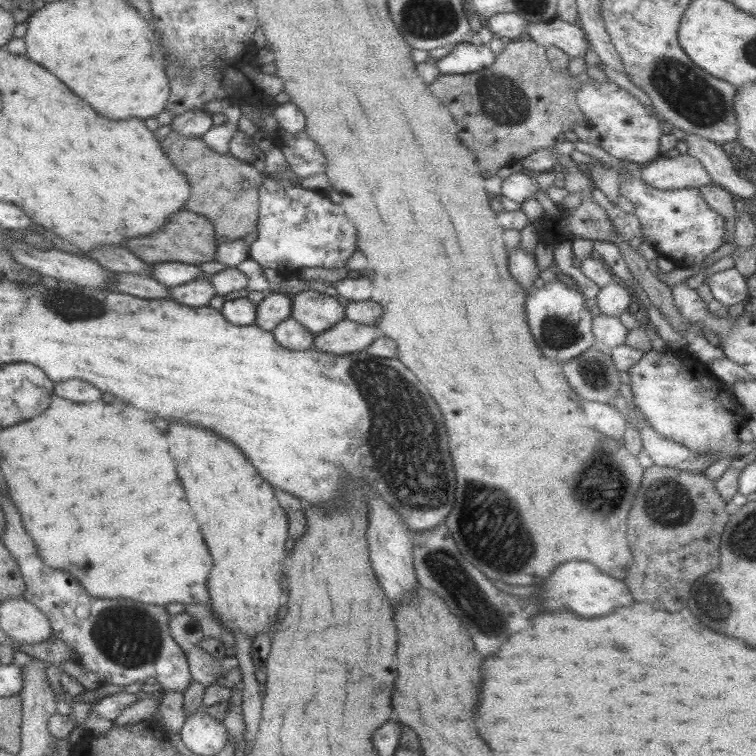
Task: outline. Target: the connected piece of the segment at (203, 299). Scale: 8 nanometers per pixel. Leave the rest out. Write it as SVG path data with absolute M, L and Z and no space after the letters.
M197 277L179 286L170 286L168 298L179 304L197 308L207 306L214 296L216 293L213 285L207 279Z

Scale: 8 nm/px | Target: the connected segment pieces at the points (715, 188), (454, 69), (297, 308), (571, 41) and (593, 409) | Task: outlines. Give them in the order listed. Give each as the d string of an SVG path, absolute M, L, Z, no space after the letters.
M715 184L699 187L698 191L707 203L707 206L711 210L719 213L719 216L723 217L722 244L732 242L734 239L734 224L736 220L736 213L733 207L735 197L724 188Z
M478 41L470 43L458 43L443 56L436 60L434 65L445 74L469 74L487 68L496 58L490 47Z
M314 287L289 296L290 317L315 335L344 319L344 308L328 289Z
M559 17L541 23L529 23L523 37L533 43L543 46L559 48L569 59L584 58L588 42L581 28L560 20Z
M582 401L585 418L601 434L616 441L621 441L627 422L622 414L608 403Z

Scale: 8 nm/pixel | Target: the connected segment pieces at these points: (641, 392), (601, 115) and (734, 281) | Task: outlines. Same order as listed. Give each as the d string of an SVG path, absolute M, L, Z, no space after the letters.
M663 347L660 352L649 350L626 370L634 400L634 406L643 414L650 427L667 440L682 444L692 452L698 454L710 454L716 452L718 458L736 456L737 446L740 441L735 437L739 423L744 423L745 418L740 414L741 408L735 404L731 389L719 379L711 376L705 363L699 363L692 356L680 351L673 351Z
M611 80L585 82L579 86L575 100L588 126L598 134L599 147L610 156L620 161L646 164L661 155L658 144L662 133L656 115Z
M735 267L709 274L705 281L711 296L721 305L730 307L749 298L746 278Z

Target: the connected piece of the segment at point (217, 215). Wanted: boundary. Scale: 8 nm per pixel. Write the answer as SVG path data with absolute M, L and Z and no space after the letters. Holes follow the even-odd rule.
M171 131L165 134L165 138L159 141L161 149L171 158L175 166L181 166L181 144L191 140L187 150L189 158L199 156L199 152L209 152L209 166L191 166L193 176L185 176L187 184L191 184L191 198L183 204L185 210L191 210L195 214L203 214L207 220L211 220L214 228L214 242L216 244L227 243L235 239L242 239L249 232L256 230L258 219L258 188L262 185L265 174L259 172L253 165L235 159L231 154L217 155L209 147L205 147L200 137L181 136ZM213 170L219 170L219 176L207 176L213 174Z

